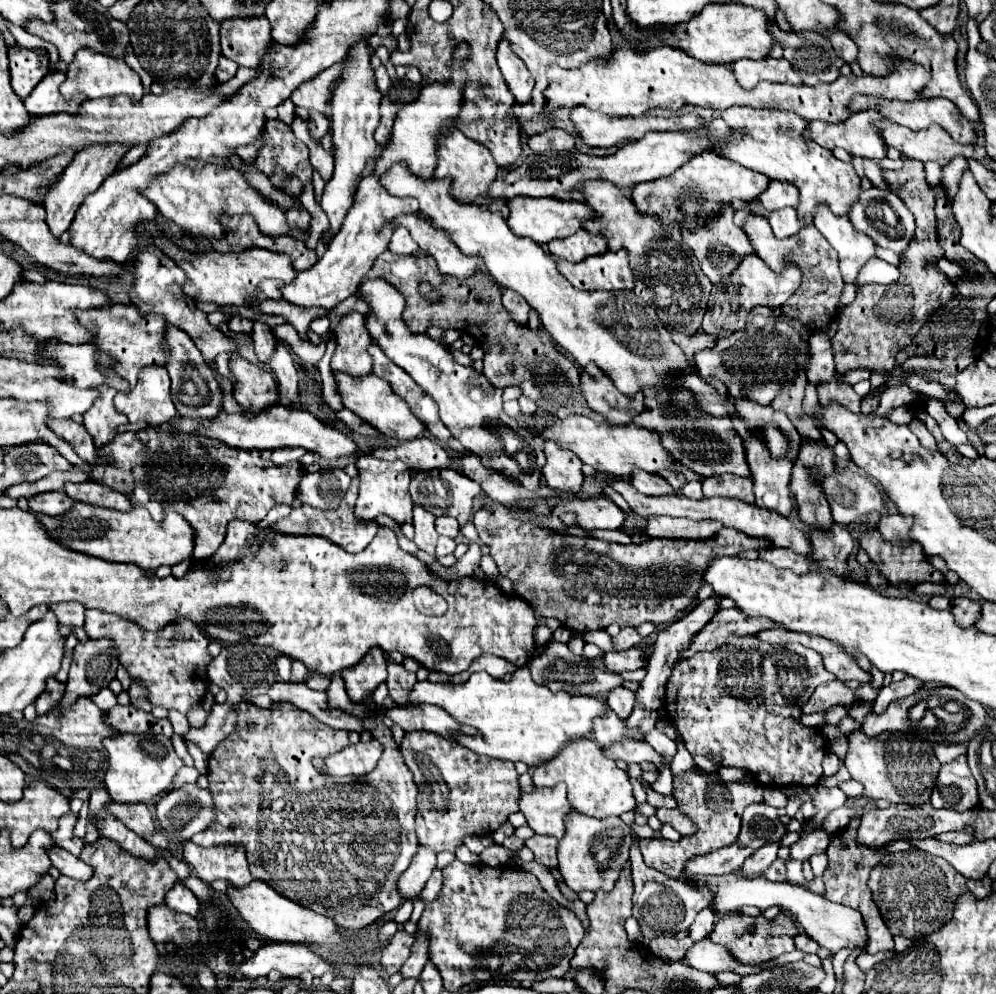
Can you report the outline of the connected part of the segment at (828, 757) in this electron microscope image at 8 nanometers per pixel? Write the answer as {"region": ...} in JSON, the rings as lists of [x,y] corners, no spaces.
{"region":[[[827,752],[822,762],[823,774],[825,776],[836,774],[839,770],[840,764],[841,761],[836,754],[833,752]]]}

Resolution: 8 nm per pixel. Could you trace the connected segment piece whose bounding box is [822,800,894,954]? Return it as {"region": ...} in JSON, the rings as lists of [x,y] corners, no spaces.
{"region":[[[870,800],[866,806],[862,808],[856,808],[856,816],[850,820],[850,824],[838,832],[836,836],[832,836],[832,842],[826,850],[828,854],[828,868],[824,870],[824,886],[826,886],[826,896],[832,900],[832,902],[838,902],[838,904],[844,904],[844,906],[850,906],[850,908],[856,908],[862,916],[864,916],[864,924],[866,924],[866,930],[868,930],[868,944],[866,944],[866,952],[868,954],[876,954],[880,950],[890,950],[894,948],[894,940],[892,940],[892,934],[890,930],[886,928],[872,896],[870,896],[870,888],[868,888],[868,874],[872,870],[872,866],[876,864],[876,860],[880,858],[878,850],[872,850],[872,848],[866,848],[864,844],[858,844],[856,836],[858,836],[858,826],[860,826],[860,818],[864,812],[870,812],[870,810],[876,810],[876,804],[874,800]]]}

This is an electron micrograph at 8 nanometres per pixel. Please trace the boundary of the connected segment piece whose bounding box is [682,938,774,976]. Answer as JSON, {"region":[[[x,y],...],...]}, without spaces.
{"region":[[[708,938],[696,942],[686,956],[682,958],[684,964],[696,968],[696,970],[704,970],[704,972],[720,972],[720,970],[732,970],[740,976],[746,974],[758,974],[762,968],[774,968],[774,964],[760,964],[760,966],[744,966],[738,964],[730,952],[720,946],[720,944],[712,944]]]}

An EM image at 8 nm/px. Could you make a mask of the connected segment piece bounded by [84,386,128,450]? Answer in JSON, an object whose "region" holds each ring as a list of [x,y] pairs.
{"region":[[[102,386],[98,390],[100,396],[94,400],[92,408],[84,414],[84,426],[94,440],[94,446],[102,450],[118,434],[118,426],[126,424],[128,418],[124,414],[118,414],[114,408],[114,396],[116,396],[114,388]]]}

